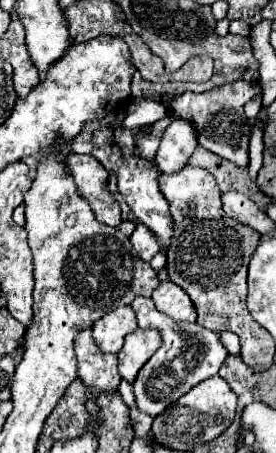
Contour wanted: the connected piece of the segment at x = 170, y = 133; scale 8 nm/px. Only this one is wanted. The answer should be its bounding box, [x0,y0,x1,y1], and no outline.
[156,118,198,172]

